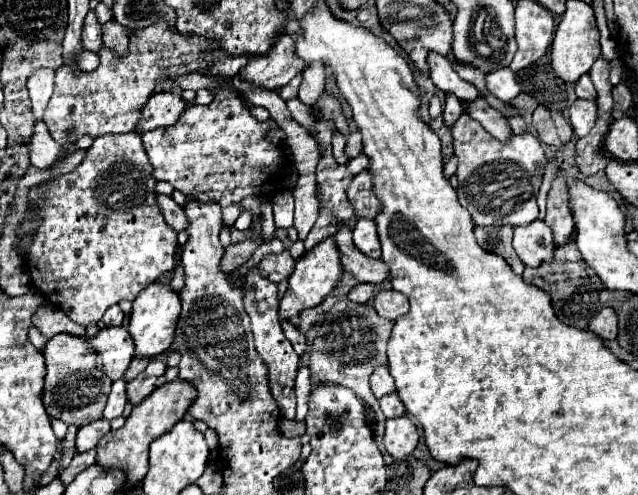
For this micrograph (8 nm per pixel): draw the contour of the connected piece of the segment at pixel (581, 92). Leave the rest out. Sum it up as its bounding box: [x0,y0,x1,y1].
[575,73,597,99]

